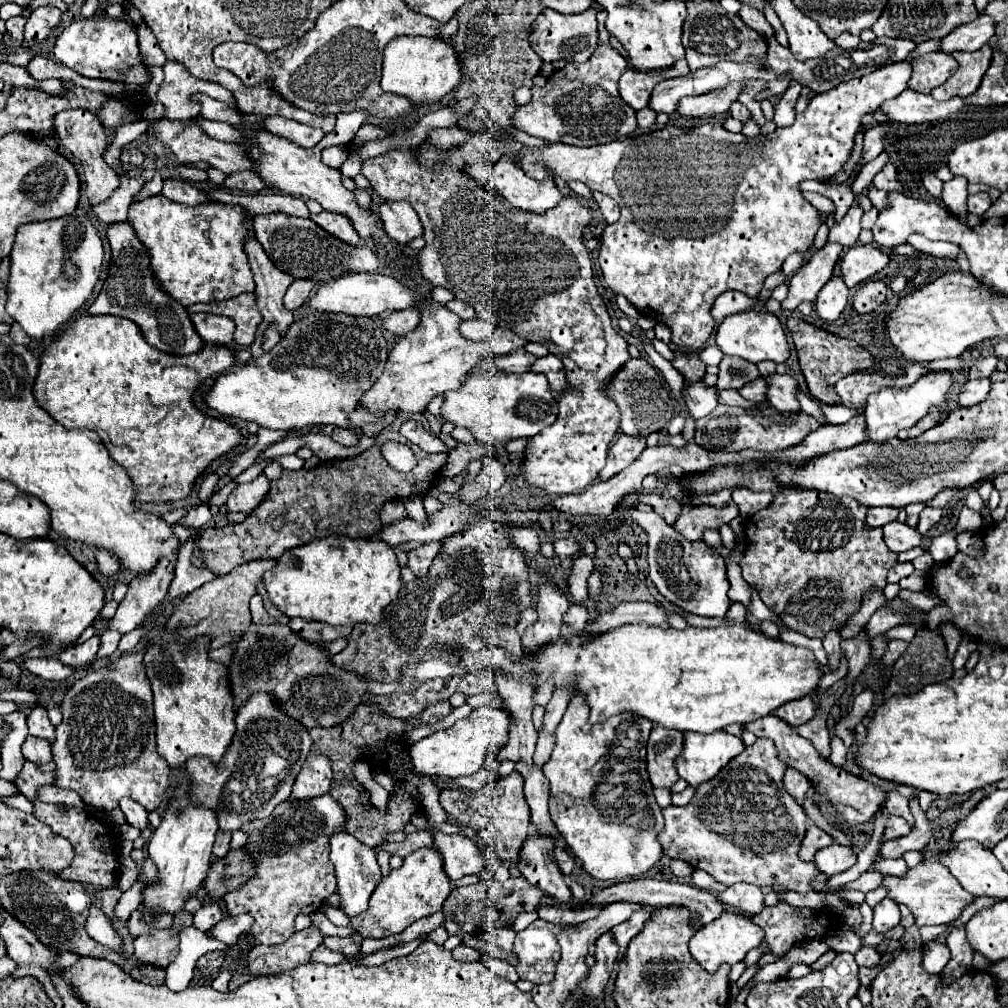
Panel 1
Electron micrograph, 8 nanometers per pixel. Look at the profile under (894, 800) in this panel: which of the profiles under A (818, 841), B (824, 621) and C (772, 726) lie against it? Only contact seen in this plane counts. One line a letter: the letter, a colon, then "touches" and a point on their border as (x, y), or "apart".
A: apart
B: apart
C: touches (879, 787)

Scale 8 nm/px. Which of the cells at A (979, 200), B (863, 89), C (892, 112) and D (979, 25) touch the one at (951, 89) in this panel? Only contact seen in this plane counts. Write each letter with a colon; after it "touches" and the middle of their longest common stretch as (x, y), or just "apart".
A: apart
B: apart
C: touches (946, 100)
D: touches (969, 51)

